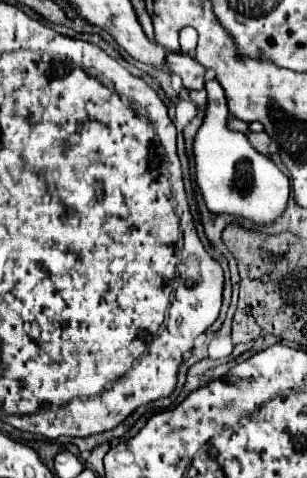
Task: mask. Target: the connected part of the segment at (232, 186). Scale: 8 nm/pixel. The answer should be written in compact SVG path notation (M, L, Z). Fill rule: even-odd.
M216 77L206 79L206 91L208 91L208 111L194 139L196 177L198 173L206 173L206 177L210 177L210 179L196 179L204 195L204 201L212 213L234 213L258 225L272 223L276 217L280 217L280 213L288 205L290 197L288 177L270 161L270 157L258 153L244 135L228 131L226 97Z

